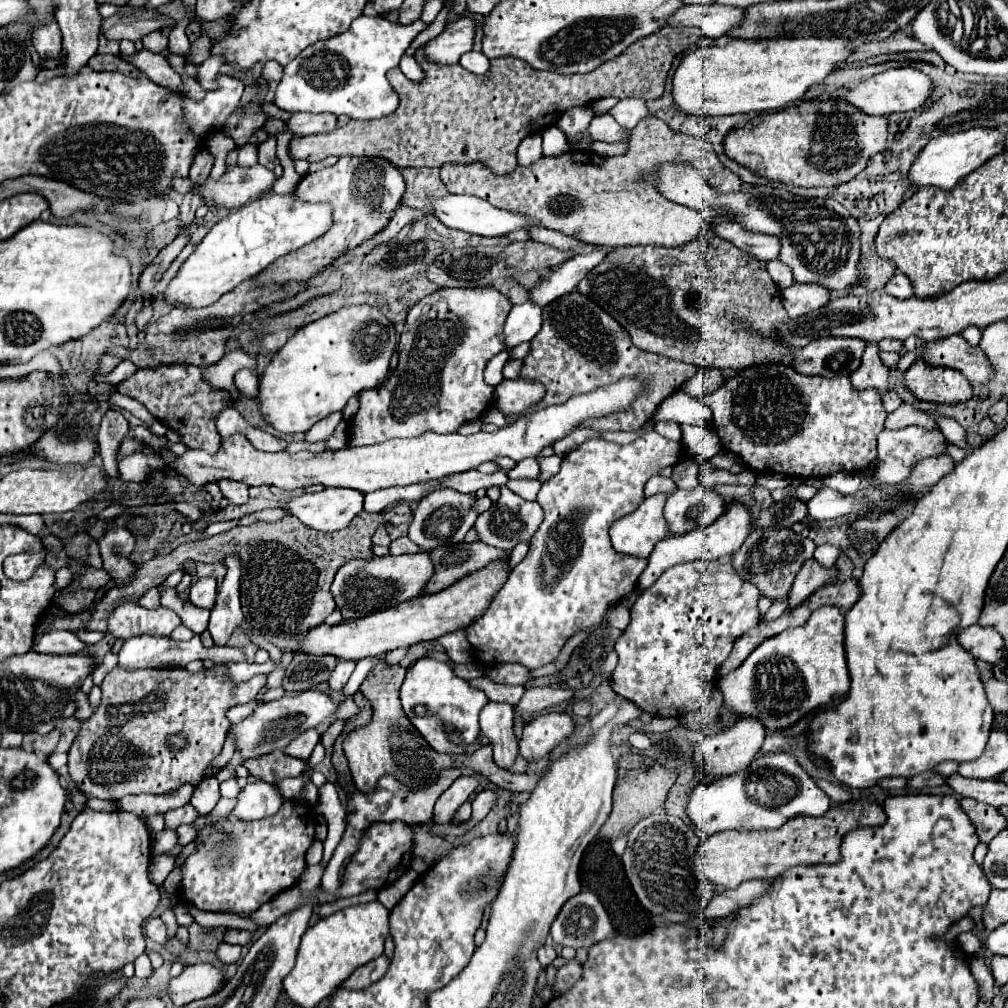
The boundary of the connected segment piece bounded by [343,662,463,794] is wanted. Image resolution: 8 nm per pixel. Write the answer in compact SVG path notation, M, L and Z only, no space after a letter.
M379 662L379 666L375 666L371 670L371 674L367 676L367 680L361 684L361 692L373 704L373 718L367 726L353 730L345 738L343 750L349 760L353 782L357 786L357 790L363 794L371 792L377 786L379 778L387 776L387 774L391 774L399 782L407 784L411 790L419 790L419 788L435 782L435 778L439 778L437 772L447 770L451 762L455 768L463 766L459 758L455 758L451 754L447 756L447 754L435 752L427 742L423 742L423 738L419 738L419 732L415 730L415 726L405 718L405 712L401 708L401 700L399 700L399 688L403 684L403 678L405 678L405 668L401 668L401 666L389 668L383 662Z

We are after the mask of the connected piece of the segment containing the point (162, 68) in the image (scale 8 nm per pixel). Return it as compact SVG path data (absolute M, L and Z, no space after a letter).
M143 48L141 52L137 52L137 54L132 56L120 55L120 57L132 63L135 68L143 70L155 84L167 86L173 92L181 92L183 90L181 76L169 66L169 62L167 62L167 58L163 54L153 54L153 52Z

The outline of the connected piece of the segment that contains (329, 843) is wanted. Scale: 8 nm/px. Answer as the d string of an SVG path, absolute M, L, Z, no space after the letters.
M327 782L319 789L318 794L319 804L316 806L316 813L324 817L328 824L321 860L321 864L326 867L346 829L346 810L341 805L336 783Z

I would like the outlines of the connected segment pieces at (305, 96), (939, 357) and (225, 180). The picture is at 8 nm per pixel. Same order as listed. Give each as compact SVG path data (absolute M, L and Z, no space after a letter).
M359 16L349 26L347 32L307 46L295 60L291 60L285 66L283 78L275 92L275 104L287 112L331 112L337 116L345 114L353 120L375 120L375 118L383 118L383 116L395 112L399 106L399 94L393 90L393 86L389 84L385 74L391 68L399 66L399 60L405 54L405 50L409 48L411 40L428 27L429 25L425 24L423 20L415 20L413 24L401 26L401 24L389 22L383 16L373 16L373 18Z
M961 334L931 342L919 358L925 360L927 364L939 364L959 370L973 384L985 384L993 378L991 362L987 362L987 354L983 354L979 346L971 346Z
M258 163L250 170L233 166L217 182L209 178L201 188L201 196L205 198L207 206L213 204L233 210L263 196L275 182L275 172Z

